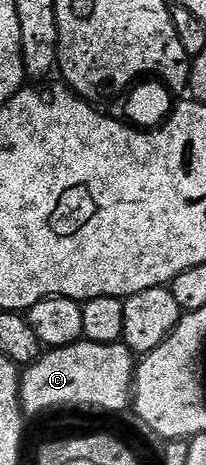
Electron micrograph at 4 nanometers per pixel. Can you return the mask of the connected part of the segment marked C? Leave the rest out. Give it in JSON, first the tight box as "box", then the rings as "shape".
{"box":[20,341,135,416],"shape":[[[78,341],[46,350],[20,372],[21,409],[26,416],[45,415],[60,407],[94,407],[97,411],[129,411],[133,402],[135,356],[124,342]]]}

